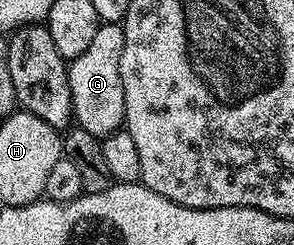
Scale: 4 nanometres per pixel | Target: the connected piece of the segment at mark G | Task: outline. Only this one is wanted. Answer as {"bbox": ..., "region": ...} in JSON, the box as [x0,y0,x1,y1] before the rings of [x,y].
{"bbox":[66,22,126,138],"region":[[[102,22],[92,37],[92,46],[69,61],[66,69],[68,90],[72,90],[73,123],[99,138],[111,136],[126,123],[124,86],[120,82],[120,54],[123,50],[124,30],[121,23]]]}

